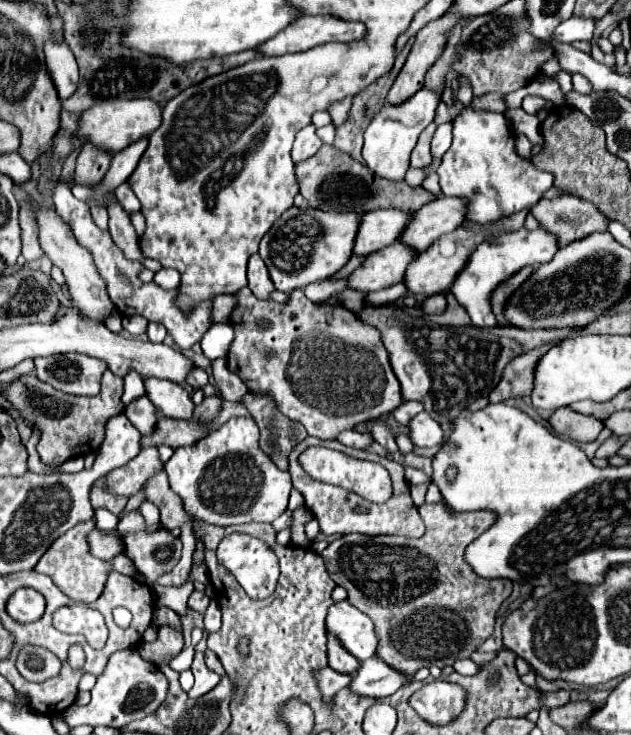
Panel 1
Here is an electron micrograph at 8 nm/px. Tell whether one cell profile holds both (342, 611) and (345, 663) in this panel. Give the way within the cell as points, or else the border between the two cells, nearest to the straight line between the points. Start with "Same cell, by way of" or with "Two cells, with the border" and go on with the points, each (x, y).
Two cells, with the border (329, 634), (335, 635), (336, 639), (339, 639), (340, 643), (349, 652), (351, 652), (351, 654), (355, 656), (356, 659), (359, 659), (361, 661)

